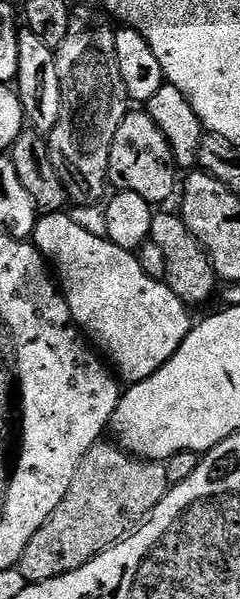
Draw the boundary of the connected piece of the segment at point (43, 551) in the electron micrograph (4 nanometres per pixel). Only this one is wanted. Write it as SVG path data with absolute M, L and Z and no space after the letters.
M105 439L98 441L90 447L87 455L83 455L79 467L75 467L75 479L71 479L71 487L67 487L63 503L59 503L59 507L51 511L47 523L43 523L43 527L39 527L35 535L31 535L31 543L27 543L27 551L23 551L19 566L23 579L26 583L36 583L62 577L65 573L83 567L88 561L128 537L169 494L170 488L165 463L142 461L140 457L132 457L126 453L116 443Z

